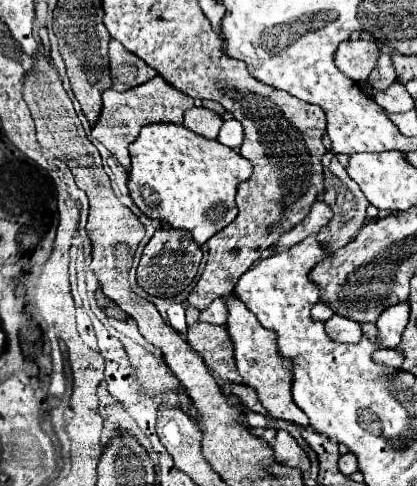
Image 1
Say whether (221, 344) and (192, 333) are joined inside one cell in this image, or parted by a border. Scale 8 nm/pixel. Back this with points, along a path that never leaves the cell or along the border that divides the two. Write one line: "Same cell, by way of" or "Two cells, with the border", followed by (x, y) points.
Same cell, by way of (206, 342)

